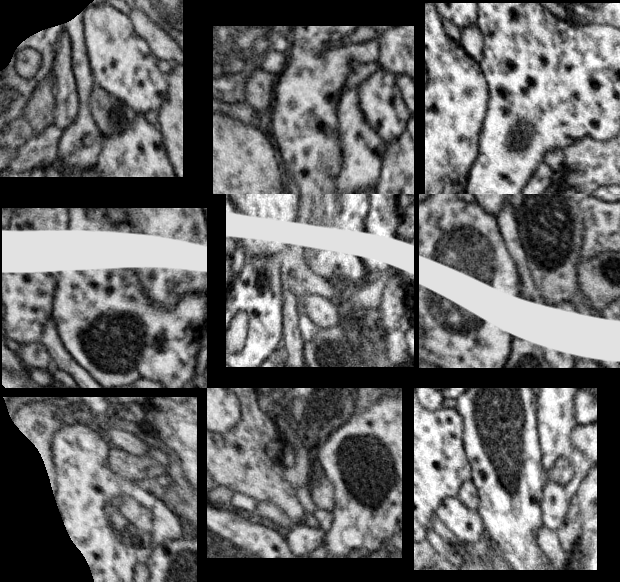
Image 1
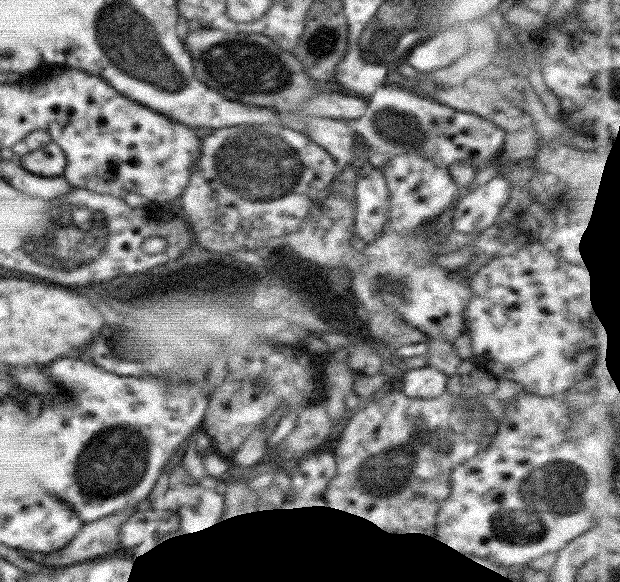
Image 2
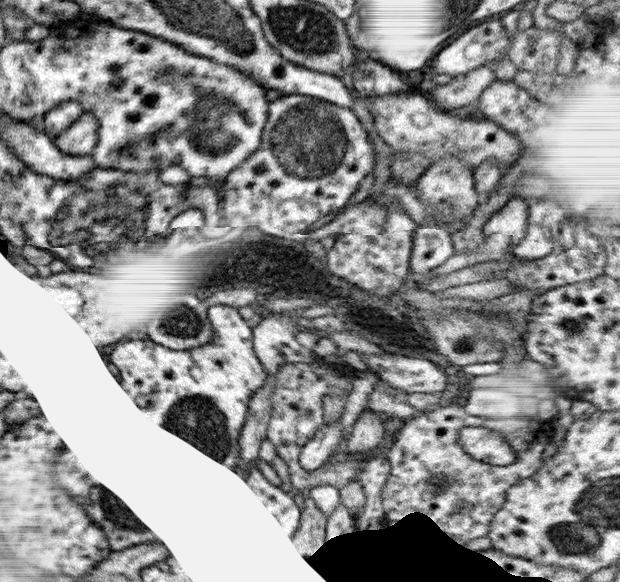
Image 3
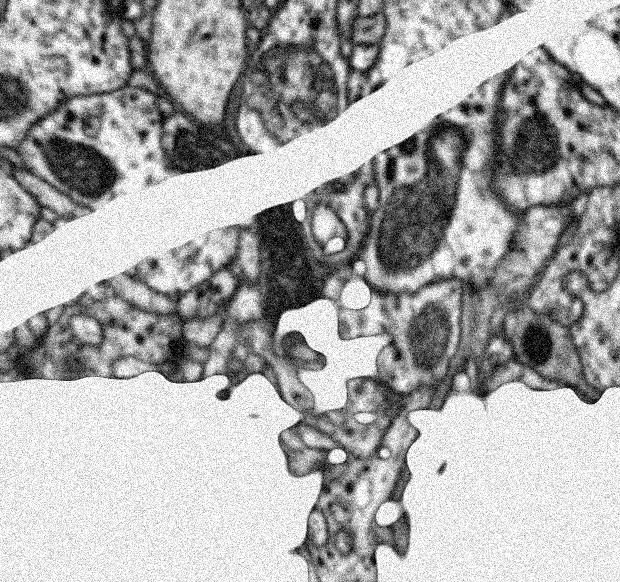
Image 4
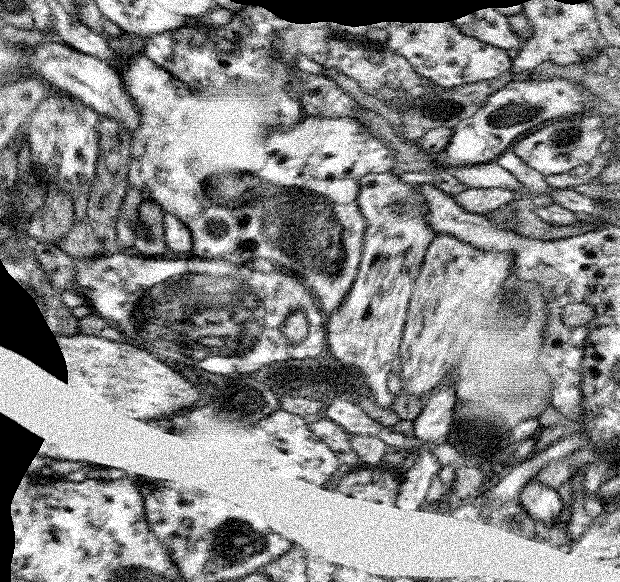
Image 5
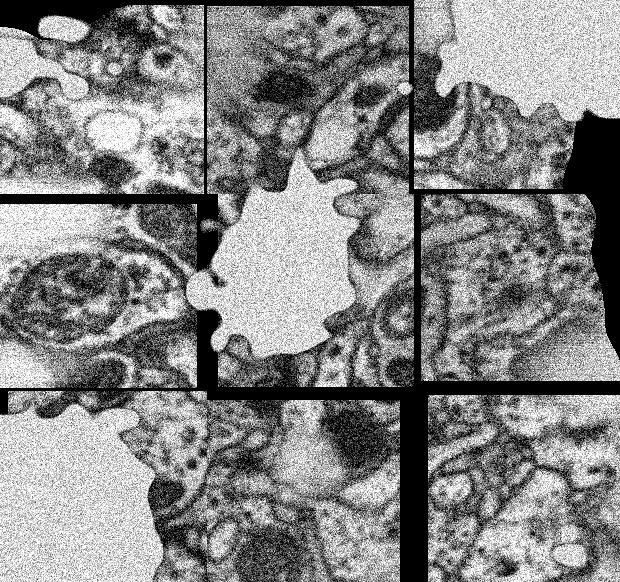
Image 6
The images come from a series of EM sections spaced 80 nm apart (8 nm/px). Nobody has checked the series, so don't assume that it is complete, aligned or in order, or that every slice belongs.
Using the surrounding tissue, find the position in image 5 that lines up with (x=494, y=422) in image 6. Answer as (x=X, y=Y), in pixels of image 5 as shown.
(x=596, y=419)

